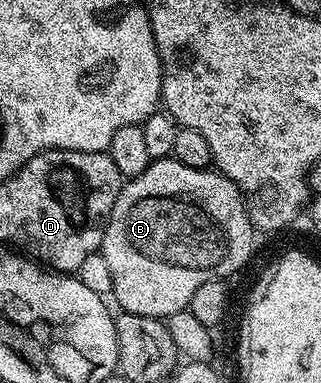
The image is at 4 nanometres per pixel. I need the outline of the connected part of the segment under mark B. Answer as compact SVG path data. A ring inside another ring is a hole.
M173 156L153 160L146 167L146 171L142 171L142 175L127 178L121 184L120 194L108 216L108 225L104 228L102 252L106 263L110 263L110 271L112 272L111 296L116 297L117 303L120 304L119 308L123 312L133 313L134 315L150 315L161 319L167 319L175 313L185 312L192 304L194 291L198 291L198 287L202 287L204 284L204 278L211 274L217 274L218 271L234 269L240 265L240 262L244 261L244 258L248 255L249 230L244 212L241 212L240 203L236 200L238 190L240 190L238 186L229 177L224 176L215 168L199 169L198 167L190 167L186 163L177 161Z

